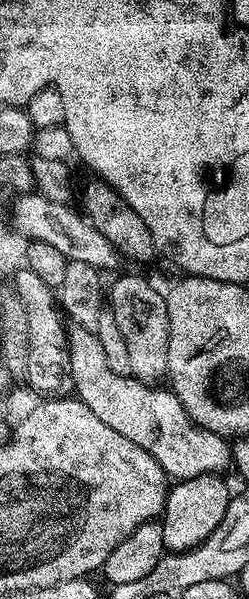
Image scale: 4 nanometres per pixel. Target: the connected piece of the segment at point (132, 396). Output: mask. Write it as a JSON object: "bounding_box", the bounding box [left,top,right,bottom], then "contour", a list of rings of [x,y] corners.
{"bounding_box":[67,325,231,481],"contour":[[[73,325],[67,331],[69,375],[71,383],[77,386],[76,398],[85,403],[103,425],[111,425],[115,433],[123,433],[127,441],[135,441],[135,445],[151,453],[170,480],[180,481],[230,470],[231,447],[226,436],[216,435],[193,423],[172,390],[160,391],[160,386],[141,383],[132,374],[113,371],[100,337],[96,330],[89,329],[85,325]]]}

